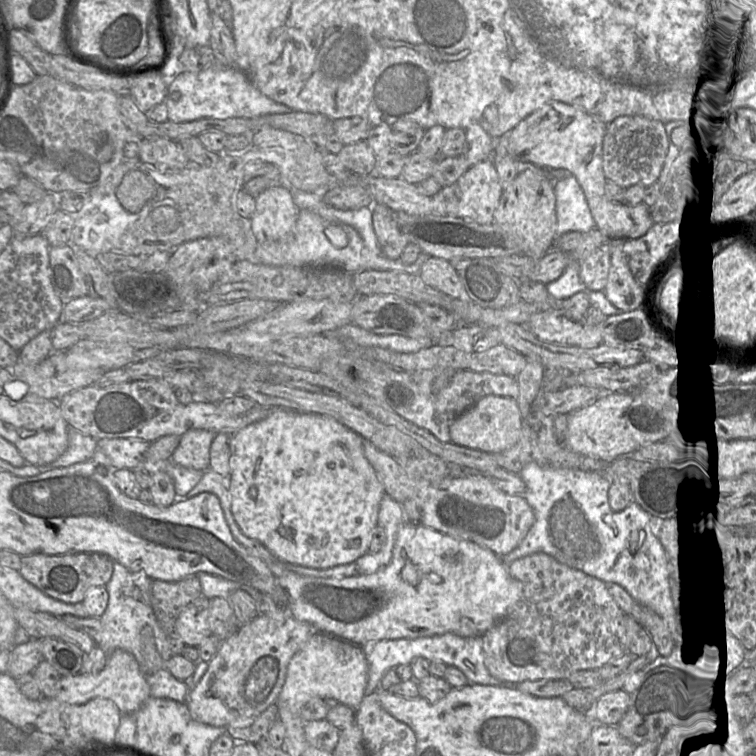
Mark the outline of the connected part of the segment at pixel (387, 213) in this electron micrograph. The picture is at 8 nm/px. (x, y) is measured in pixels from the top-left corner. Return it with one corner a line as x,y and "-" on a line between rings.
374,203
372,223
381,251
389,259
400,259
410,242
399,230
394,211
385,205

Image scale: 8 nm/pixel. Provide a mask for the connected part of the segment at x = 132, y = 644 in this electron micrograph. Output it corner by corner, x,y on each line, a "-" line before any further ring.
113,562
112,577
104,586
109,595
108,605
103,615
98,618
101,629
101,641
99,642
99,648
102,649
106,655
106,663
108,656
115,650
123,650
132,654
139,664
149,685
150,697
170,699
179,703
185,703
187,695
190,692
190,687
185,684
184,681
176,679
165,668
166,661
172,656
169,651
167,635
160,627
151,605
150,590
153,582
154,579
149,579
148,577
146,578
146,576
142,573
132,573
118,562

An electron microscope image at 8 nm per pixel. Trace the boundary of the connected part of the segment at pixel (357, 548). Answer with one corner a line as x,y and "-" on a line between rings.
271,408
268,415
230,435
230,494
231,511
241,532
249,539
257,541
281,561
315,569
327,569
349,564
369,552
373,531
377,526
380,503
385,491
374,469
368,462
362,438
333,418
315,413
302,413
285,408

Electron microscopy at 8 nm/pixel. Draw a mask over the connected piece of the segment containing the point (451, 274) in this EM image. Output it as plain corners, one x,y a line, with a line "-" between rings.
428,257
419,275
426,284
449,297
462,302
470,302
455,268
449,261

